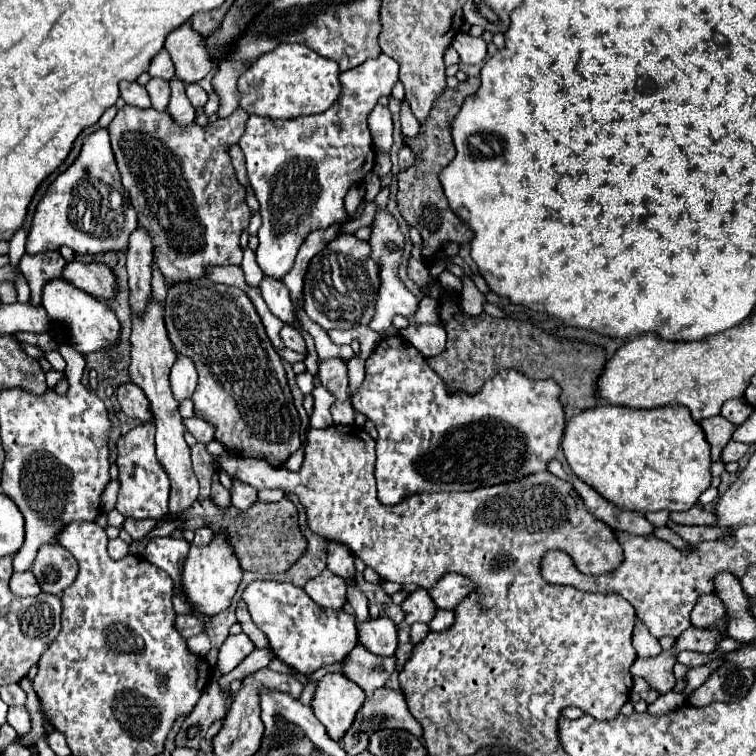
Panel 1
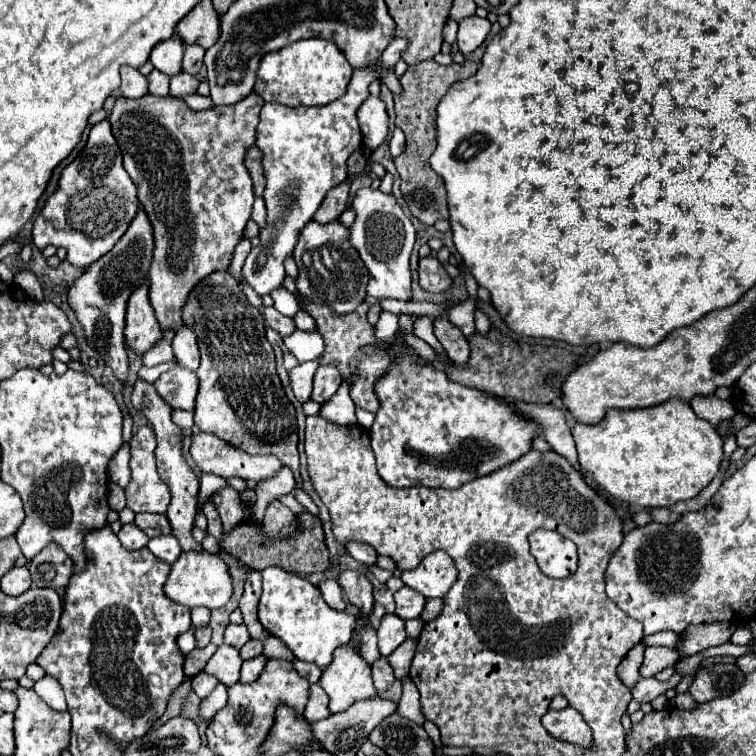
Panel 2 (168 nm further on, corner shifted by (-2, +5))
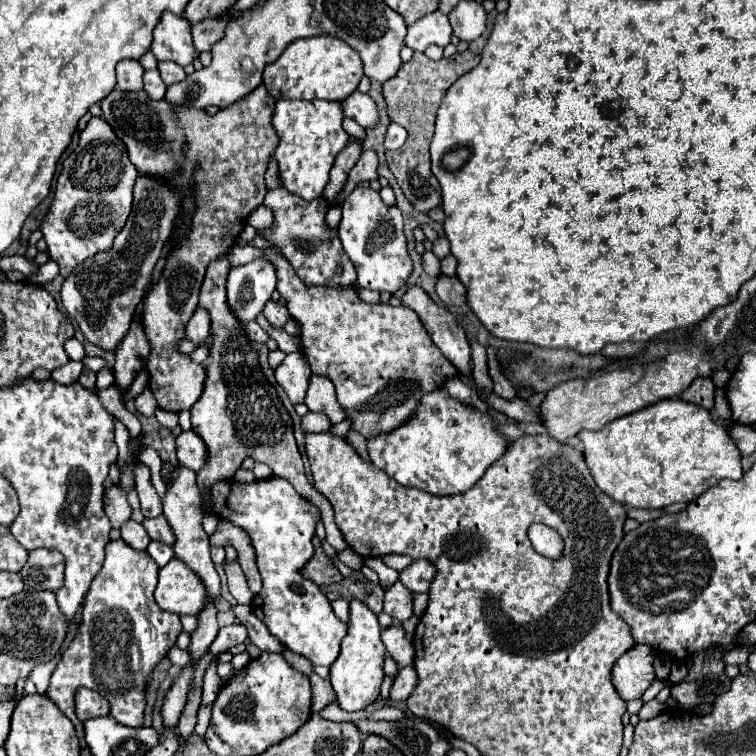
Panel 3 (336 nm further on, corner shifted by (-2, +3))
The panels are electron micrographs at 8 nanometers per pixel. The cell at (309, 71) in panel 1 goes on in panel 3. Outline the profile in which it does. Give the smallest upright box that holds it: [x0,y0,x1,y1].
[263,36,363,100]

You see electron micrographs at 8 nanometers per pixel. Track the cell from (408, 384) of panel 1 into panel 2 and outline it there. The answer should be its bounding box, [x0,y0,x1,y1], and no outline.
[369,344,541,488]

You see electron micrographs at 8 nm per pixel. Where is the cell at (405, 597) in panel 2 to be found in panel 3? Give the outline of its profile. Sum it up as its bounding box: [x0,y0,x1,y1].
[383,582,413,622]

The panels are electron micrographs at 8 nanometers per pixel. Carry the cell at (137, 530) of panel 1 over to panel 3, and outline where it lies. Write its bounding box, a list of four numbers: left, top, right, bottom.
[143,516,175,546]

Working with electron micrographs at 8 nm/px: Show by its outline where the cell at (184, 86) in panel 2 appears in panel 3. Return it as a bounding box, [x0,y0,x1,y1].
[157,60,185,86]

